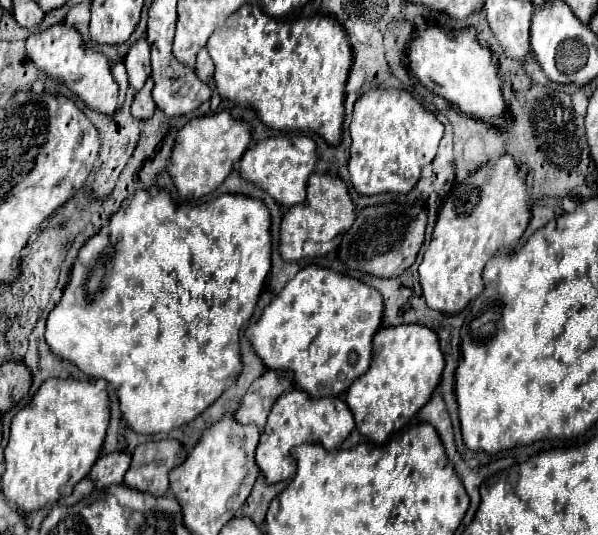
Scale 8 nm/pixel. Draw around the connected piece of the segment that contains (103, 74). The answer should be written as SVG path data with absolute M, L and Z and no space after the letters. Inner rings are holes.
M58 22L48 30L32 34L26 40L26 54L30 56L30 60L34 60L34 64L40 70L44 70L52 78L62 80L72 92L76 92L86 102L86 106L112 116L112 112L118 106L118 84L112 76L110 64L102 52L96 52L90 46L86 46L76 28Z

